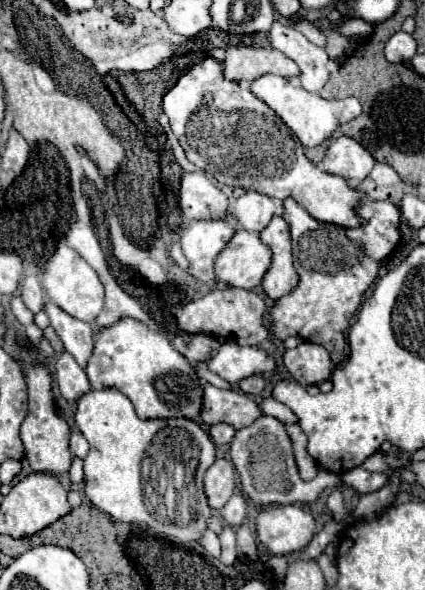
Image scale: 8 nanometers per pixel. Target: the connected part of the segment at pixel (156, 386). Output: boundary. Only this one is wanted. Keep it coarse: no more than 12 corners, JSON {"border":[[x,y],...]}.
{"border":[[139,320],[95,328],[91,388],[139,418],[201,412],[195,368]]}

